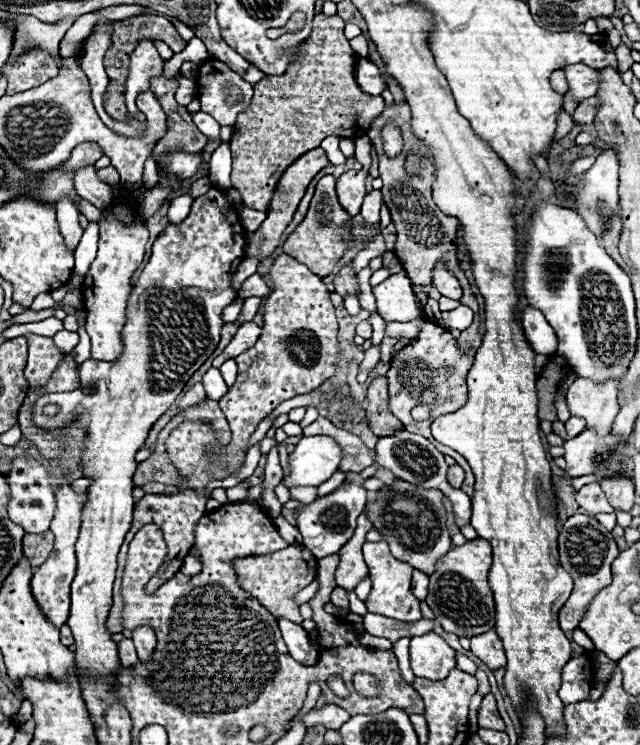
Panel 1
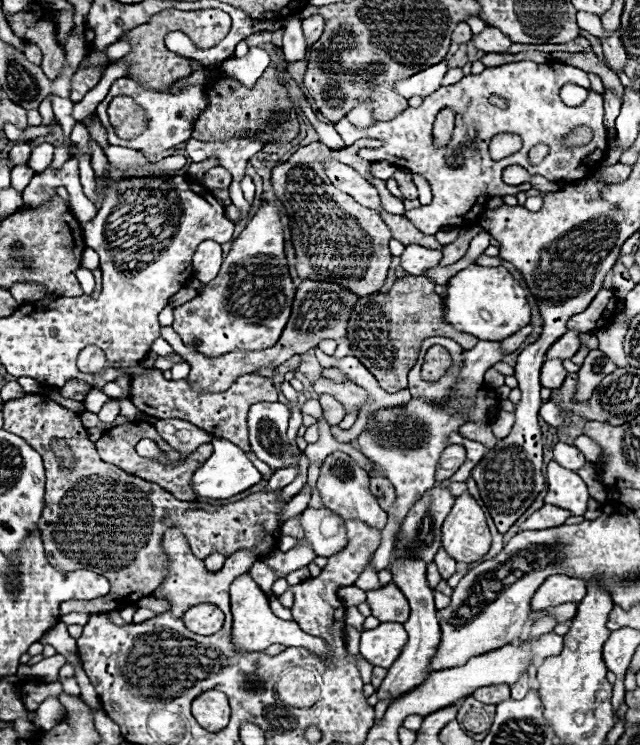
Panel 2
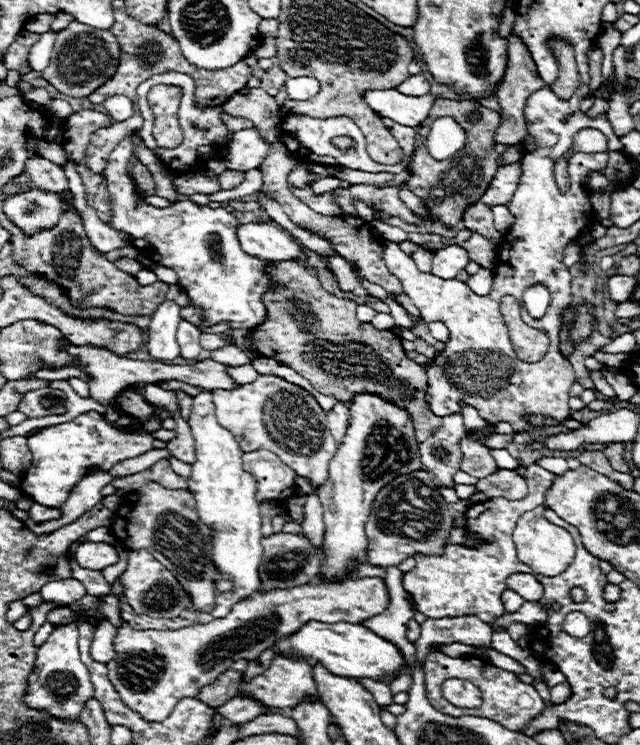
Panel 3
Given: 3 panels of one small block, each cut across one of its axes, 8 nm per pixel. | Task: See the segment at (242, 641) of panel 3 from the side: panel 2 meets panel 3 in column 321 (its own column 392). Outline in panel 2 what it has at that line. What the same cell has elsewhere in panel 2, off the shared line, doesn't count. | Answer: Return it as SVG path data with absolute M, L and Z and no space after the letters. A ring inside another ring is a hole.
M392 582L378 590L366 592L366 602L372 608L372 616L380 622L400 622L404 624L410 614L408 600Z

